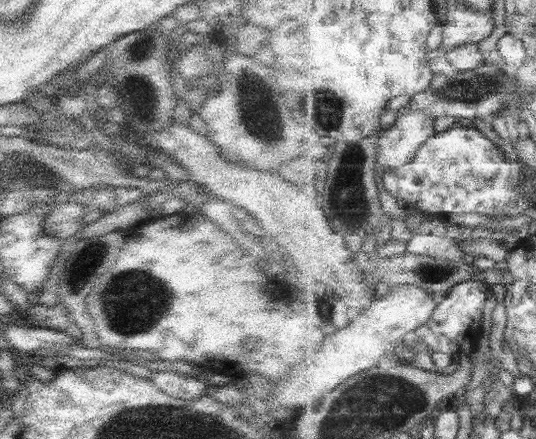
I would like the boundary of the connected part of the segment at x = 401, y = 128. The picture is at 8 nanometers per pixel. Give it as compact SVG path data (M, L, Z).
M403 111L397 121L388 129L382 130L377 140L377 168L386 172L388 169L406 164L412 160L416 151L437 131L434 130L436 117L424 111Z

